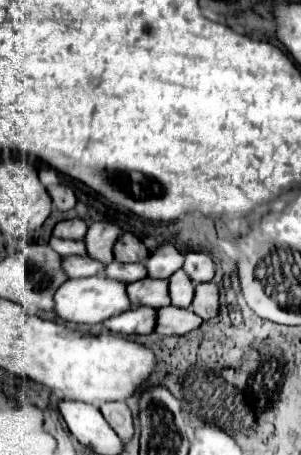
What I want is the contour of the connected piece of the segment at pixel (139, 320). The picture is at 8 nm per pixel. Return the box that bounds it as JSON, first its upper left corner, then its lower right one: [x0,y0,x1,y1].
[103,306,157,334]

